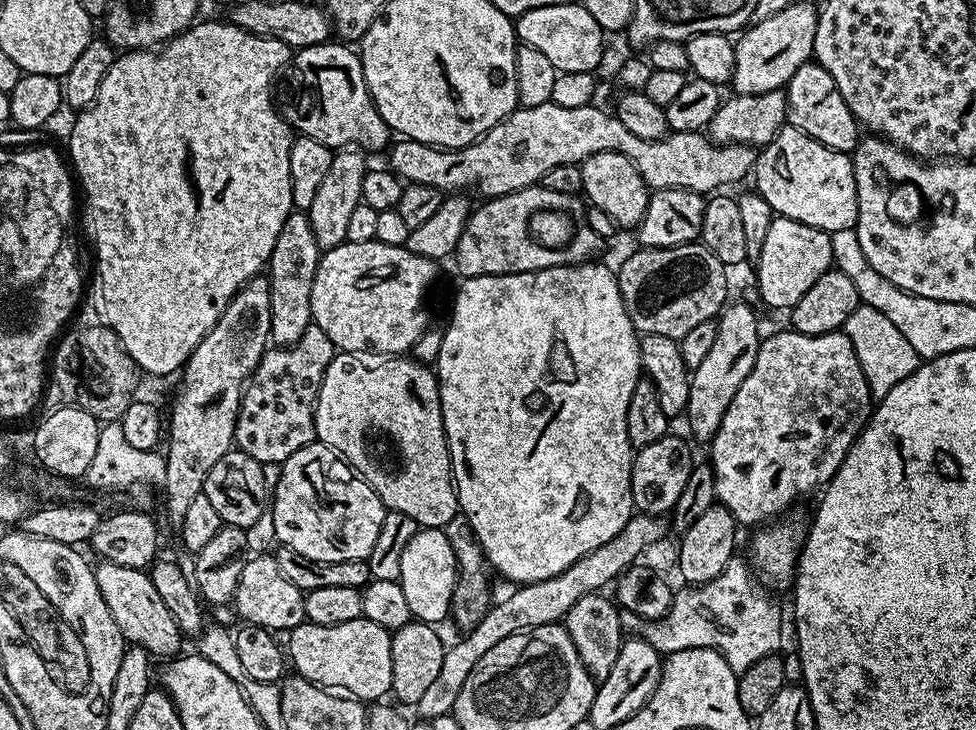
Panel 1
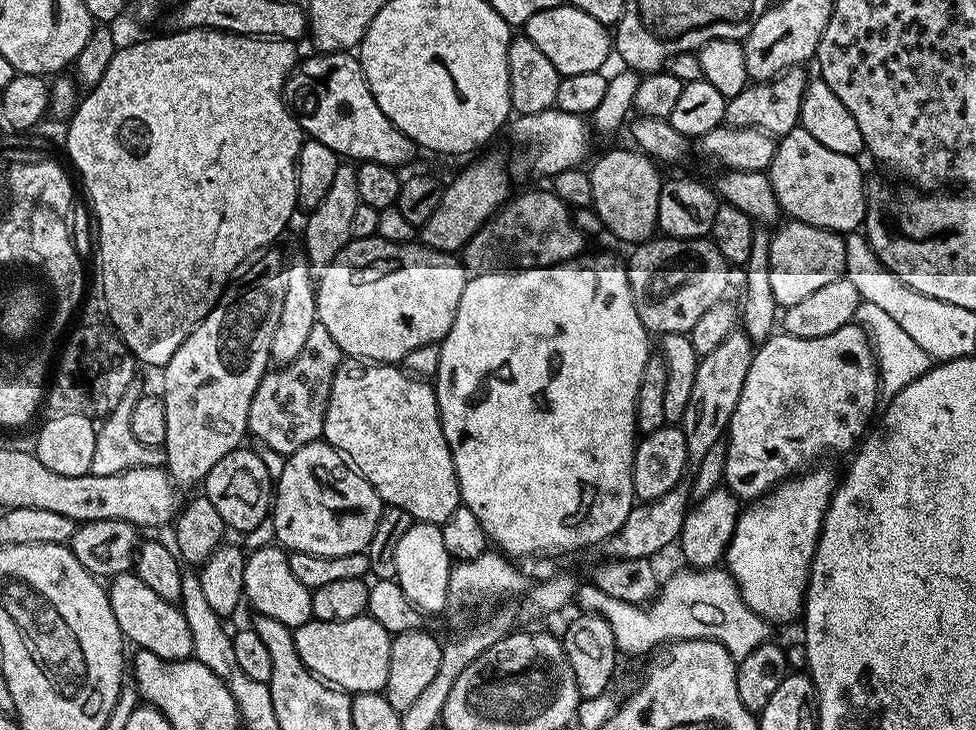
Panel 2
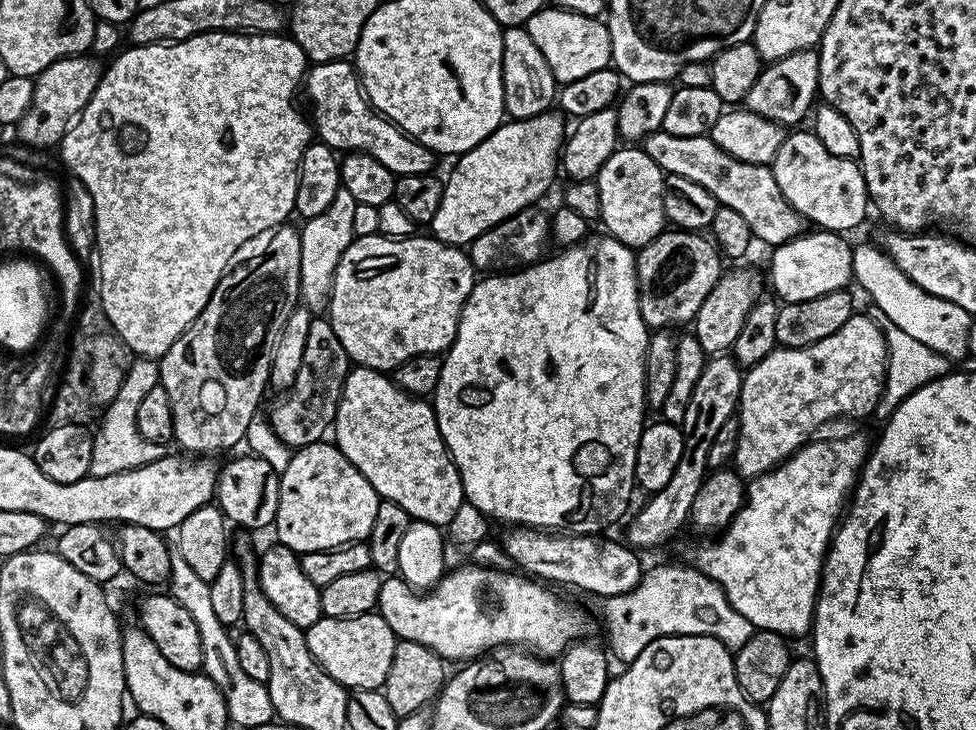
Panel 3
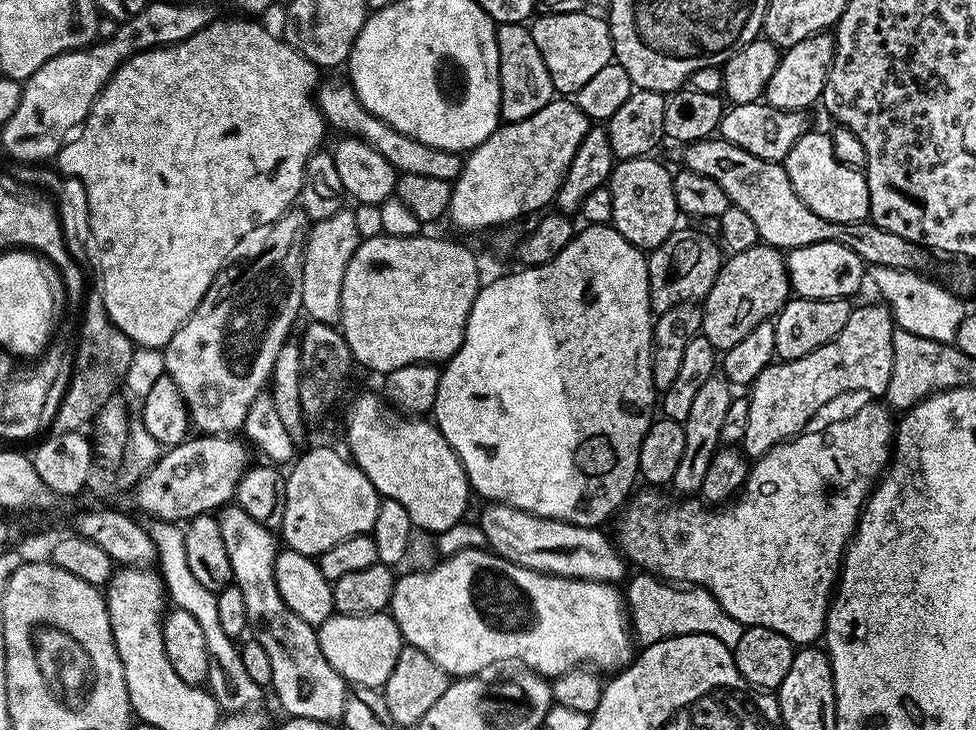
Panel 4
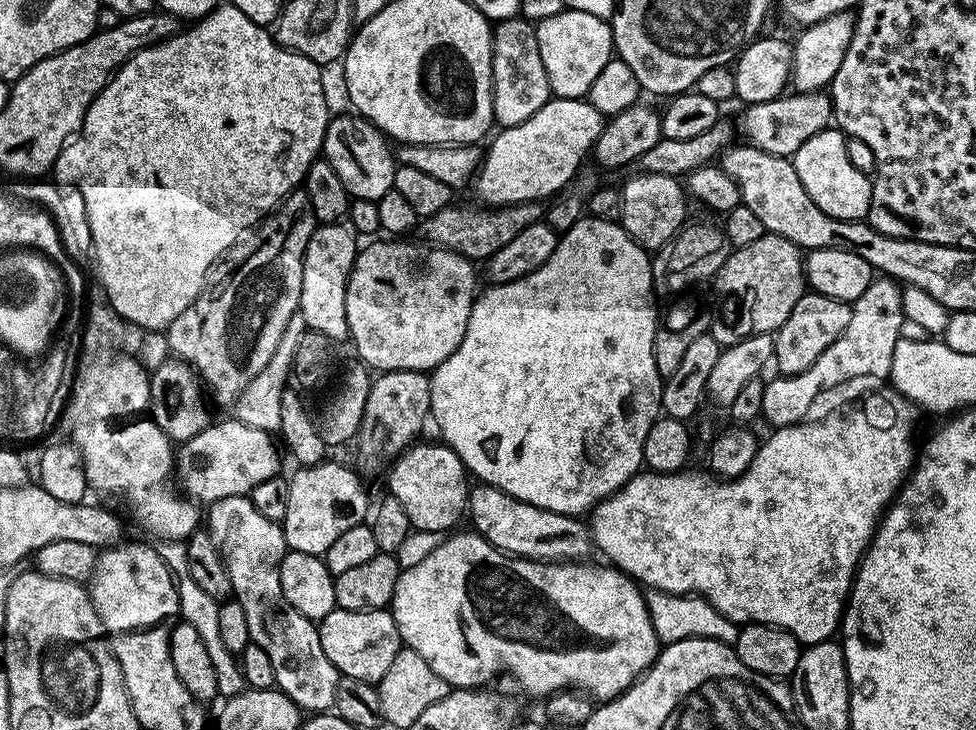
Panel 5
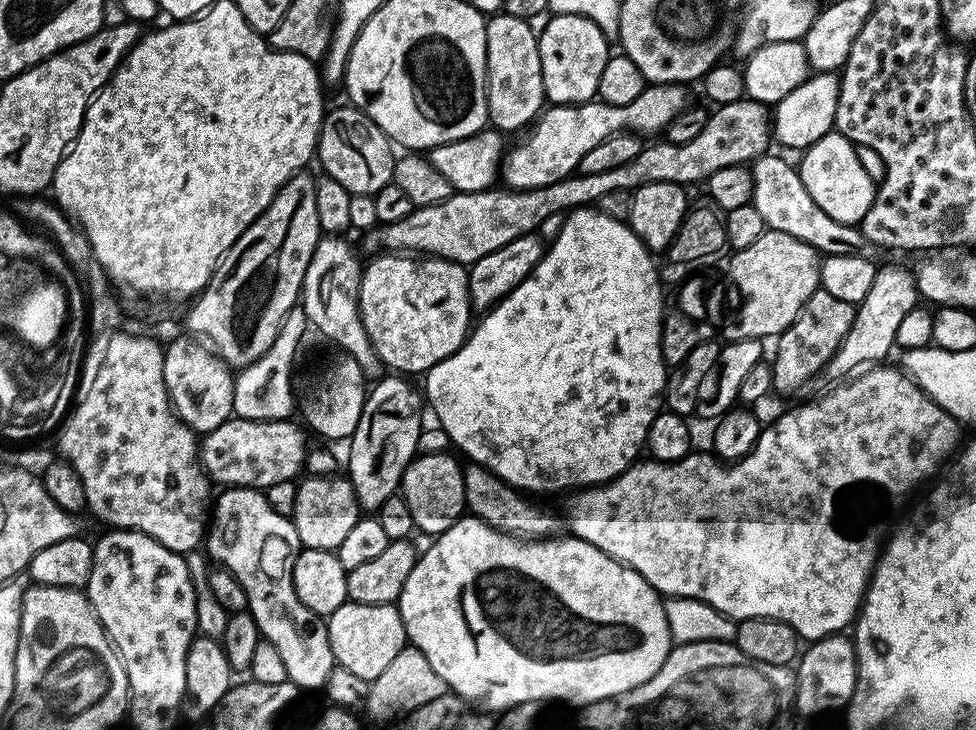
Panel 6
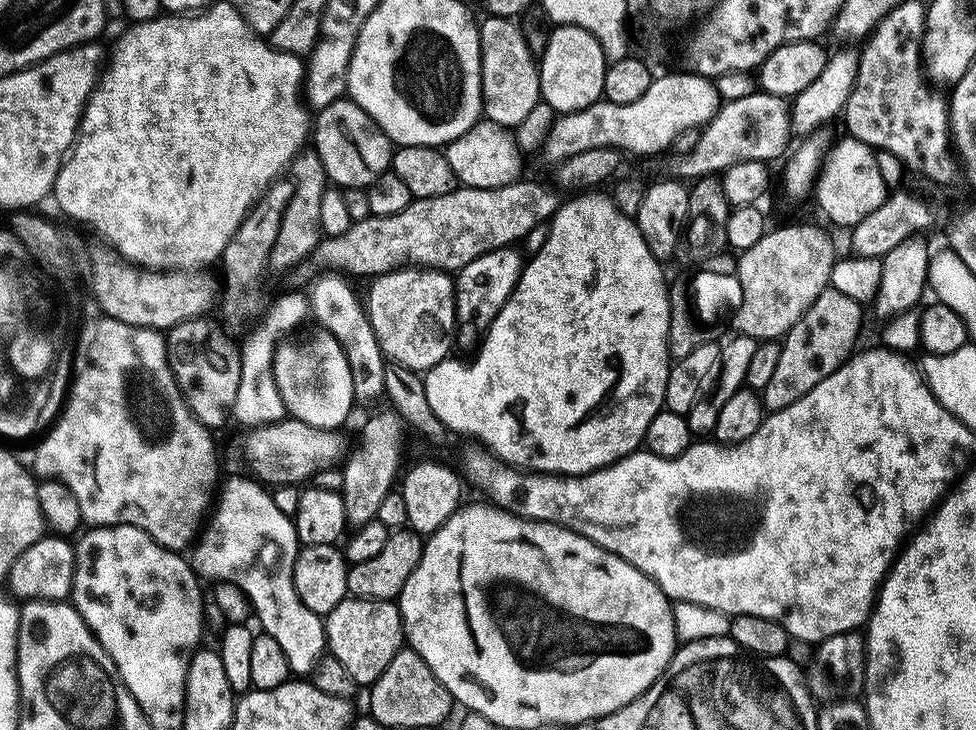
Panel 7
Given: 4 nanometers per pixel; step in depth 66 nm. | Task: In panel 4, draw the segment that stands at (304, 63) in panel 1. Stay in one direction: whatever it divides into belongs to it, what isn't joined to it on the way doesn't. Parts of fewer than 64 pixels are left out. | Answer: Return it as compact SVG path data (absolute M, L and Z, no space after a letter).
M347 83L344 84L324 84L318 88L318 103L320 112L324 115L324 123L329 129L332 128L336 134L346 136L356 136L360 140L365 140L390 166L394 166L397 173L423 174L429 178L442 178L446 181L455 180L460 173L461 157L454 152L447 152L434 146L426 146L398 130L394 130L386 122L382 122L374 114L370 114L360 105L360 99L356 97L356 92Z

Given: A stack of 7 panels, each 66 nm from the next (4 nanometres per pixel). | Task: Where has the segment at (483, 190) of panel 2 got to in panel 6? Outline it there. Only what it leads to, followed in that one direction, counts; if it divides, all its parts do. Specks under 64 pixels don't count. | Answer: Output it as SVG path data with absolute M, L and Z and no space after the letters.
M648 84L629 105L610 105L594 99L586 104L557 104L545 107L534 127L527 133L529 136L513 152L511 149L503 157L502 180L505 180L508 183L505 185L512 190L541 188L559 180L566 180L579 169L583 156L590 154L590 150L594 150L598 142L606 142L606 138L615 133L663 133L668 124L689 107L688 90L683 84Z

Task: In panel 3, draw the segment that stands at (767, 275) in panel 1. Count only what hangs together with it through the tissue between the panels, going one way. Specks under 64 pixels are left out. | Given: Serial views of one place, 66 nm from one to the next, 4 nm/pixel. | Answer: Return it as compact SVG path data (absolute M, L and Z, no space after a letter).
M811 230L796 236L782 245L771 249L772 254L772 280L770 276L770 288L777 292L784 304L794 302L806 302L810 298L822 298L822 294L831 292L843 292L853 283L852 279L852 249L851 243L847 244L845 237L838 232L827 230Z

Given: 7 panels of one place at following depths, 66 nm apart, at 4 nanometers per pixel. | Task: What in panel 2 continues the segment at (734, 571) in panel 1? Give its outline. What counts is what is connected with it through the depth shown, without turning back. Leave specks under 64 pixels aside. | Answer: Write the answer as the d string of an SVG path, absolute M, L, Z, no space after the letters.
M723 567L702 568L676 572L668 581L659 585L654 599L647 606L622 602L610 598L595 583L581 583L574 597L575 603L586 612L596 612L614 630L617 649L628 656L640 656L651 653L662 644L671 644L673 640L713 640L739 662L758 646L769 639L769 621L764 620L742 598L734 578Z

